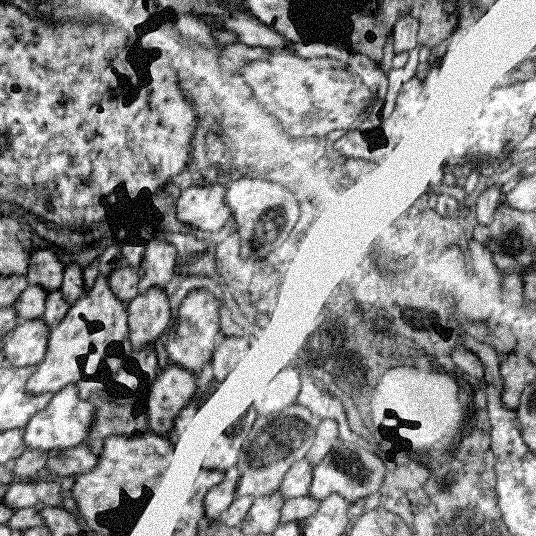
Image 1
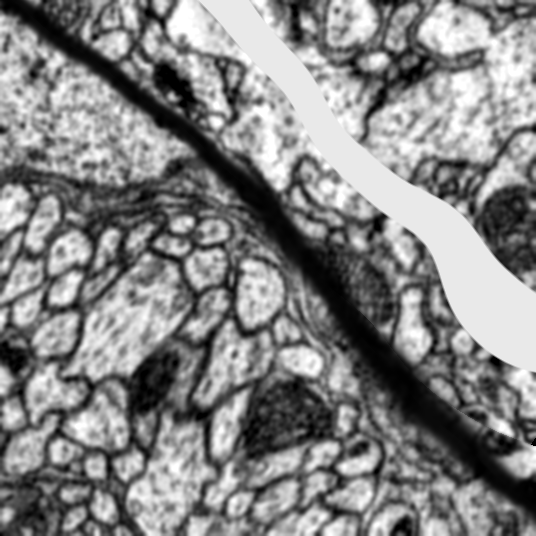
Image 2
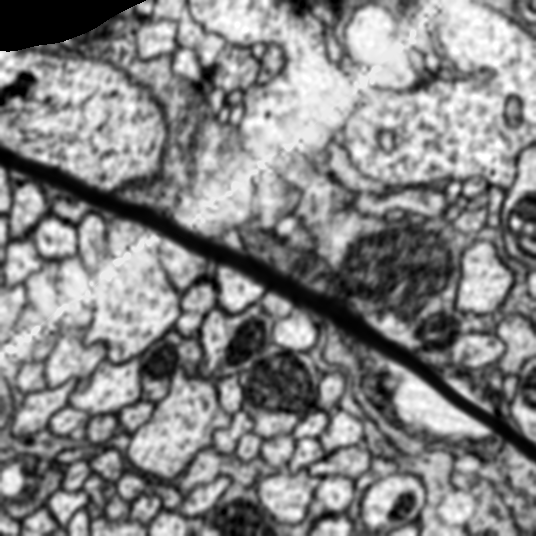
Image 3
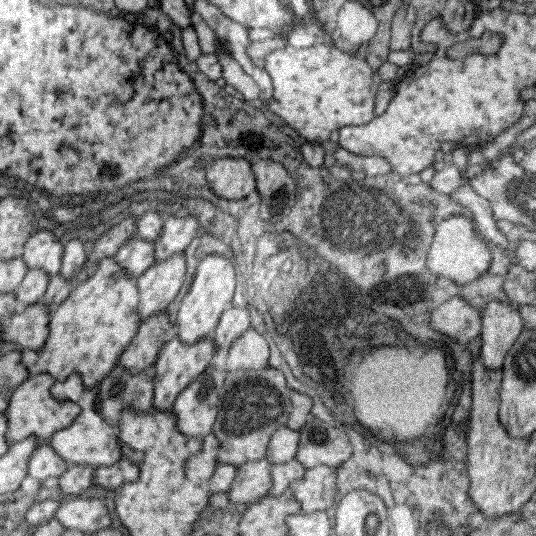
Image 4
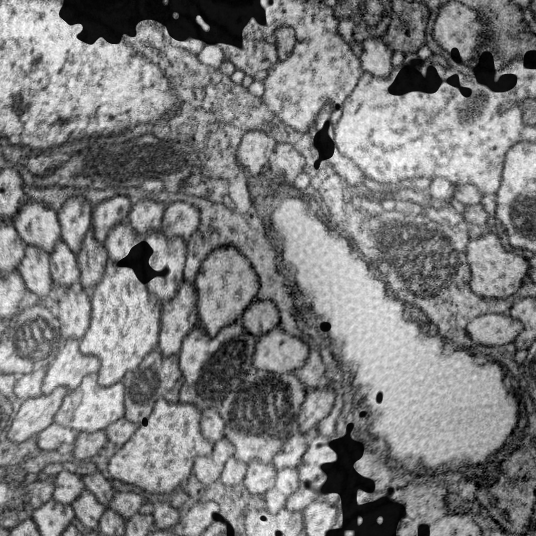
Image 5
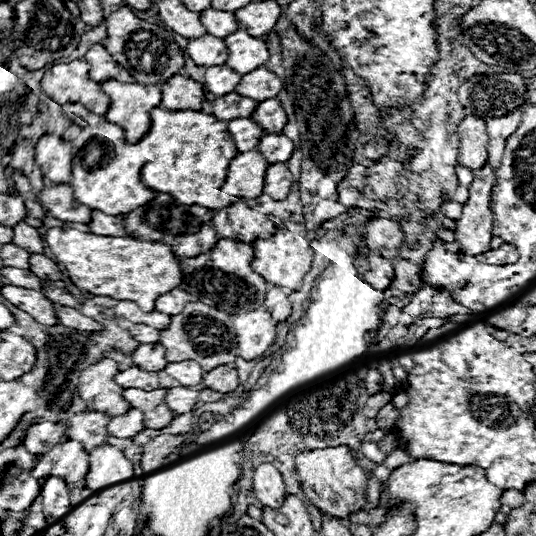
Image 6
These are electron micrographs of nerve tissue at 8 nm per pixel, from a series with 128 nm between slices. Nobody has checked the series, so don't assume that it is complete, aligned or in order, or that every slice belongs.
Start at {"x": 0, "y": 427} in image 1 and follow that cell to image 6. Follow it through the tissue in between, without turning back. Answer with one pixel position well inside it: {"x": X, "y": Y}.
{"x": 130, "y": 106}

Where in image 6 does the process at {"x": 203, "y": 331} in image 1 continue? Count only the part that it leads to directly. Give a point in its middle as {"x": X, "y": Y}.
{"x": 284, "y": 259}

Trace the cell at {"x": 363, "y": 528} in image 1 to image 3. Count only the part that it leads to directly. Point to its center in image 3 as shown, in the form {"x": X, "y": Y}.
{"x": 393, "y": 502}

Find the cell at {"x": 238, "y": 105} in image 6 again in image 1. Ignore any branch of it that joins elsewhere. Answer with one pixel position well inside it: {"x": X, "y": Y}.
{"x": 57, "y": 308}

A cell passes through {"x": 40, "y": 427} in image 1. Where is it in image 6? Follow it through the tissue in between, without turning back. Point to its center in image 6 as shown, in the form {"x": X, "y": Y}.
{"x": 105, "y": 175}

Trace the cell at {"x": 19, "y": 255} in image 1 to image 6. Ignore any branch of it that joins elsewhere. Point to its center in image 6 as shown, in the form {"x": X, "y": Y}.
{"x": 259, "y": 19}

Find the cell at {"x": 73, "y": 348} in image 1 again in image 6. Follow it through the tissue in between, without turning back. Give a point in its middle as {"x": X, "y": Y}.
{"x": 189, "y": 156}

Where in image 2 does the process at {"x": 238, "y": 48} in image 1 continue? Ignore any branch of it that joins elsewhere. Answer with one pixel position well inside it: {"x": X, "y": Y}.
{"x": 234, "y": 75}

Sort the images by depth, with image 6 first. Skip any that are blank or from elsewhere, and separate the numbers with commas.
6, 5, 3, 2, 4, 1

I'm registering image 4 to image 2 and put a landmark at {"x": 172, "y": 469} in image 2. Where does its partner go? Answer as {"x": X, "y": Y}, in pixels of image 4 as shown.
{"x": 154, "y": 441}

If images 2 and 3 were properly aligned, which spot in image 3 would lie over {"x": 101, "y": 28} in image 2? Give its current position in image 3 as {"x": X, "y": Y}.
{"x": 136, "y": 21}

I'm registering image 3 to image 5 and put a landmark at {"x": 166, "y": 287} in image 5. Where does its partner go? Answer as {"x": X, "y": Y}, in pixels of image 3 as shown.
{"x": 187, "y": 266}

